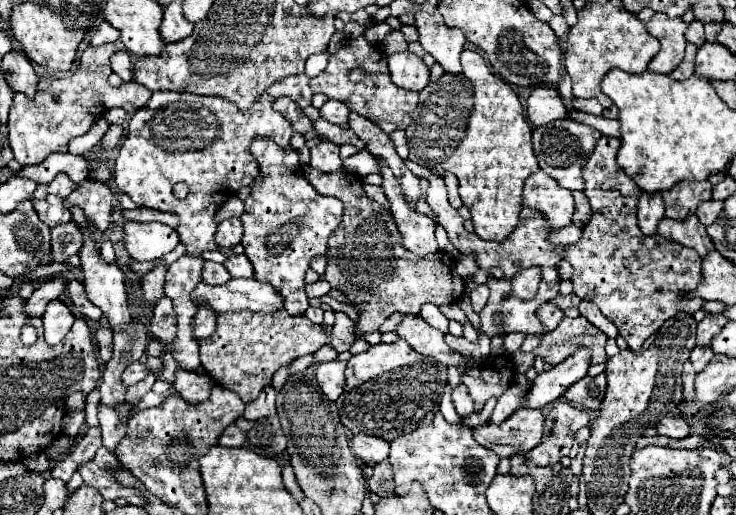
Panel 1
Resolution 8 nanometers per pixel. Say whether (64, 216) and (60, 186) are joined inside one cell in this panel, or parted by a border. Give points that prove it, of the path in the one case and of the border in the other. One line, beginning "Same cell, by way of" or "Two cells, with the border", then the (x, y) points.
Two cells, with the border (33, 198), (42, 199), (49, 195), (56, 195), (65, 199)

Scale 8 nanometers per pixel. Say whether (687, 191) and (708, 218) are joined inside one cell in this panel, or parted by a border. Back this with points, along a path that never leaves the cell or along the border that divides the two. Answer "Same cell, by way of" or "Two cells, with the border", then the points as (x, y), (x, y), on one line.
Two cells, with the border (695, 215), (696, 210), (698, 209), (698, 206), (701, 203), (705, 203), (705, 201), (710, 201), (713, 199)

